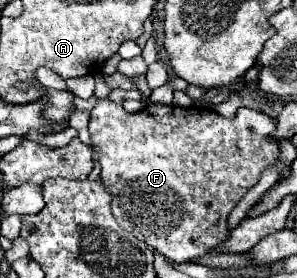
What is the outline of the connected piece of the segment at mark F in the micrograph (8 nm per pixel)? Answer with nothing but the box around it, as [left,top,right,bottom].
[88,77,280,261]

